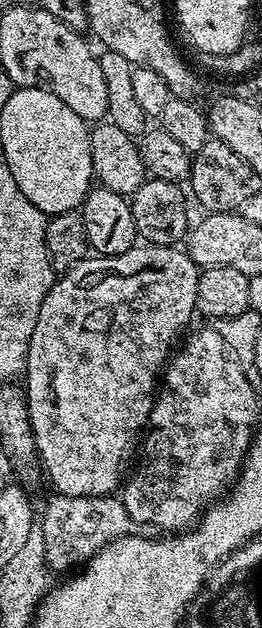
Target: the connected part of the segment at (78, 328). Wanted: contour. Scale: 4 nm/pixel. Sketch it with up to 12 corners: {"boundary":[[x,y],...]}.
{"boundary":[[180,247],[90,255],[23,387],[60,495],[108,496],[197,312]]}

